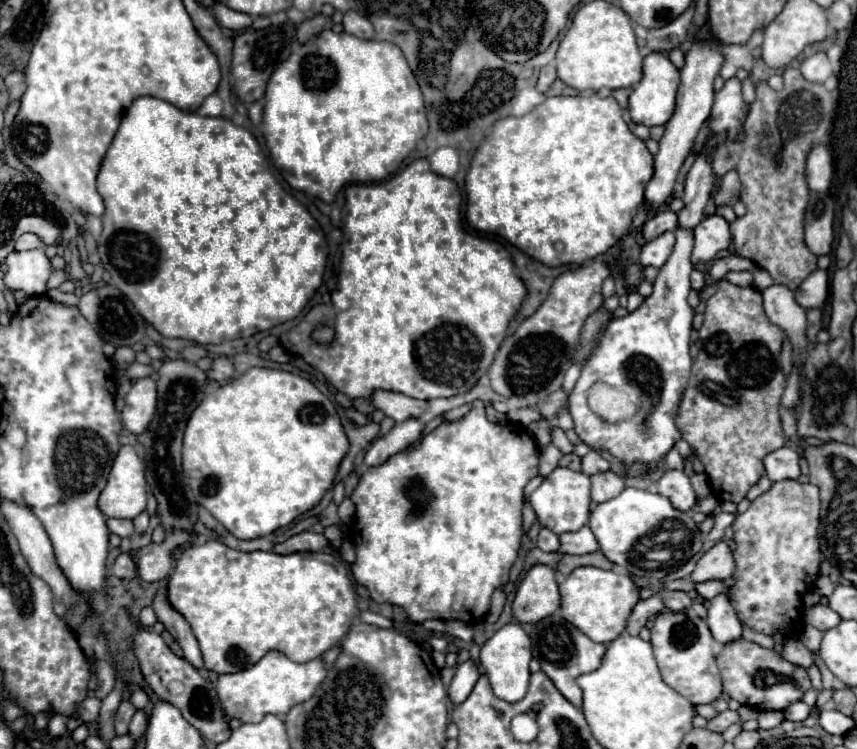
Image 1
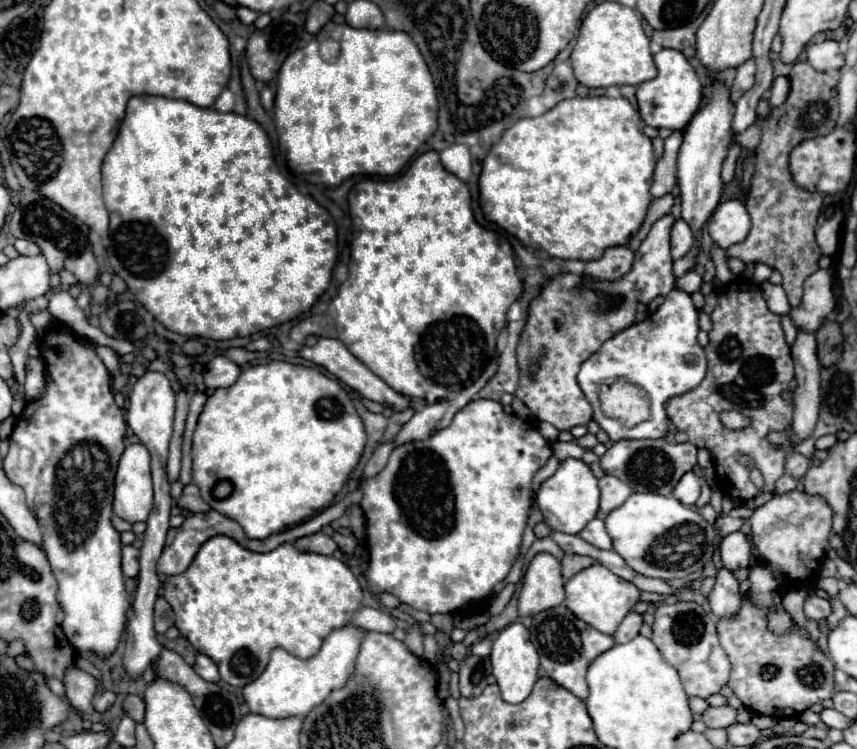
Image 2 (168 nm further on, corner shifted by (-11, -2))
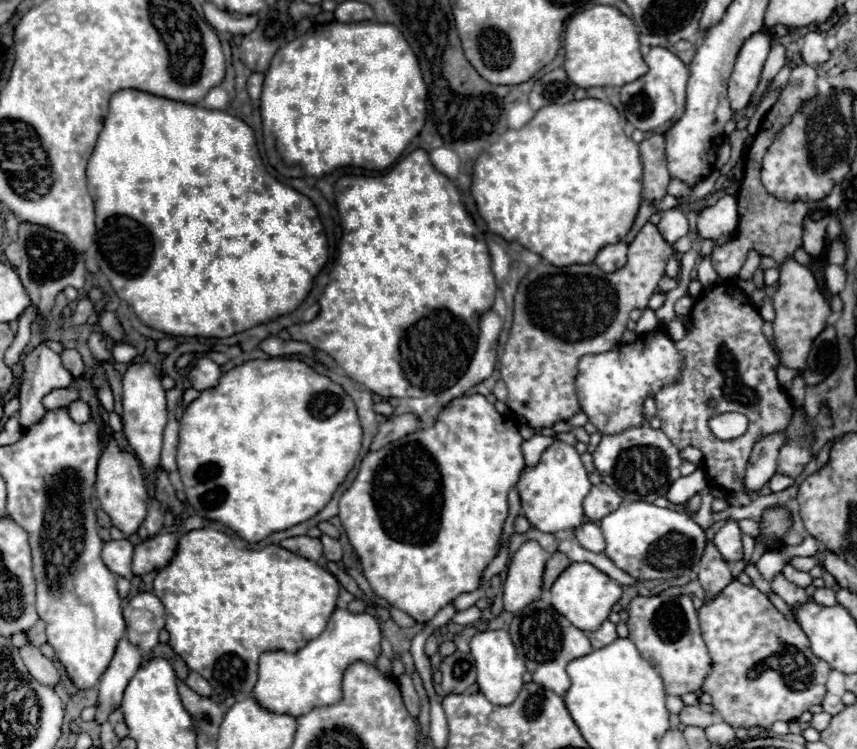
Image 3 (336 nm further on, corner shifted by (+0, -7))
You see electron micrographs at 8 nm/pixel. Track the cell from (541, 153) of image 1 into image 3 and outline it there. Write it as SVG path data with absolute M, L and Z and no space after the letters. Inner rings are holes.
M582 99L582 101L570 101L568 105L546 105L544 109L540 109L536 113L536 117L524 125L522 129L508 129L504 131L496 143L490 145L490 151L484 149L480 153L480 157L474 163L474 177L472 177L472 197L476 201L478 207L478 215L486 221L488 229L500 237L504 237L506 241L516 241L522 247L538 253L544 261L556 265L556 267L564 267L564 265L574 265L574 263L592 263L596 253L604 247L604 245L612 245L618 243L626 237L626 233L630 231L640 201L642 201L642 161L640 161L640 151L638 151L638 143L634 143L630 137L624 135L624 119L620 117L620 113L616 111L614 105L604 103L600 99Z

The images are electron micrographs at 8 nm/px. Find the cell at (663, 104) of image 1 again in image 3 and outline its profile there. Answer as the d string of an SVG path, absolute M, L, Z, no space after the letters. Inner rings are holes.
M652 47L644 61L648 65L648 73L620 89L620 101L624 105L626 119L640 131L666 133L684 113L686 105L686 83L690 77L688 65L684 65L672 51L664 47Z

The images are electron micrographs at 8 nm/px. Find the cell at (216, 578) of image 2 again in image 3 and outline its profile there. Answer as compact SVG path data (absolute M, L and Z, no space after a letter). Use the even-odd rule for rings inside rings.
M204 527L180 537L176 557L154 579L154 595L166 607L170 647L192 671L200 673L212 685L214 693L244 699L248 697L244 693L250 693L256 685L260 653L276 649L296 653L324 631L324 625L336 609L340 583L324 567L284 547L268 545L262 551L238 549L226 533Z

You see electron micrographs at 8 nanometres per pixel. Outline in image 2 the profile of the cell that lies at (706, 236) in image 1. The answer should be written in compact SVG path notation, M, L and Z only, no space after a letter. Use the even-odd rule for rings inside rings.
M737 198L721 202L707 220L707 230L713 242L725 250L737 242L743 242L749 228L751 228L751 218L745 210L745 204Z

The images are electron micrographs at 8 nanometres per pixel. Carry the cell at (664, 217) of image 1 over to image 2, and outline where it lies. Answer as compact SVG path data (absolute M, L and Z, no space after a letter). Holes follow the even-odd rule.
M667 214L651 226L647 238L635 252L633 270L619 280L589 280L583 274L565 272L549 278L531 300L529 318L517 344L521 376L515 394L539 420L553 424L557 430L571 430L573 426L587 426L593 418L593 408L577 384L577 372L603 342L635 324L637 302L649 304L655 296L665 296L673 290L675 276L669 246L673 222L675 218ZM531 364L537 366L535 372L529 372Z

